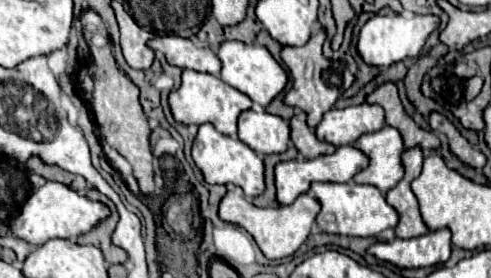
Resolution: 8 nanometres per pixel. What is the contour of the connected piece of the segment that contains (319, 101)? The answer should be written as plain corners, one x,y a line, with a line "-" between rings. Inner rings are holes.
314,25
312,37
302,47
284,47
282,49
282,61
292,73
292,89
286,93
284,103
290,107
300,107
308,115
308,127
316,127
326,111
330,111
336,103
336,99
354,83
354,75
348,71
346,65
340,65
336,61
330,61
322,55
322,43
324,43
324,29
320,25

